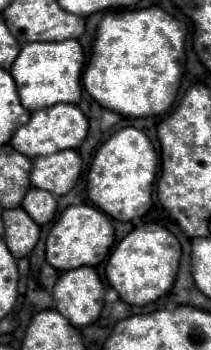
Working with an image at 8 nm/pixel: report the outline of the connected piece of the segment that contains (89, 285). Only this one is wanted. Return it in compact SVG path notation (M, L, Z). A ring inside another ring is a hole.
M94 267L64 271L52 291L54 307L74 327L86 327L100 317L104 305L104 285Z

